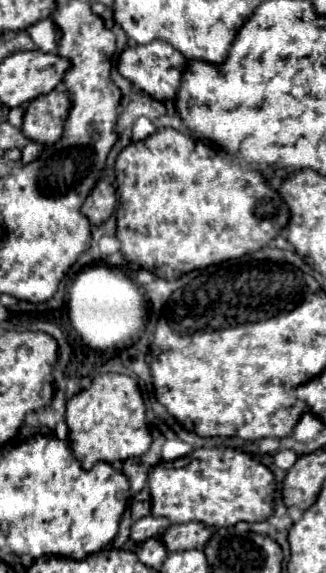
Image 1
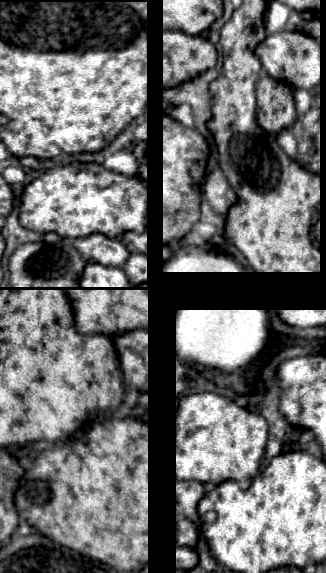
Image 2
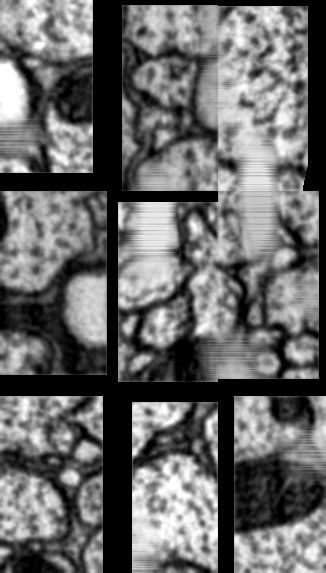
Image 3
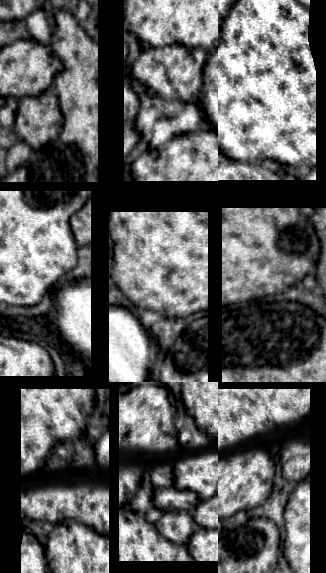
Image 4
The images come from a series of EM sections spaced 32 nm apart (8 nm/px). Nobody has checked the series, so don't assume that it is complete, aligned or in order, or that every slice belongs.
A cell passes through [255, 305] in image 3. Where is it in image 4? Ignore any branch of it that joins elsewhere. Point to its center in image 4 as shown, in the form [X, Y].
[163, 477]

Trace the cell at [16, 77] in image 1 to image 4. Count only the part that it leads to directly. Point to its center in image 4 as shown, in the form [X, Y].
[23, 68]

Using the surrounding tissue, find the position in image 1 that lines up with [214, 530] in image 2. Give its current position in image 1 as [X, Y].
[117, 507]

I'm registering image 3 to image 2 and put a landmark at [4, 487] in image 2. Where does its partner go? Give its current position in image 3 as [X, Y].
[318, 407]

